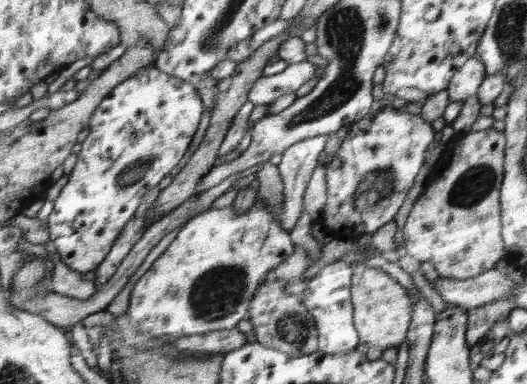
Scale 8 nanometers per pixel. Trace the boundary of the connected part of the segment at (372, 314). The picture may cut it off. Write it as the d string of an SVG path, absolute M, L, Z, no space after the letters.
M368 267L362 274L352 276L352 304L354 304L354 324L360 341L370 347L396 348L408 336L412 324L412 305L407 291L385 271Z

